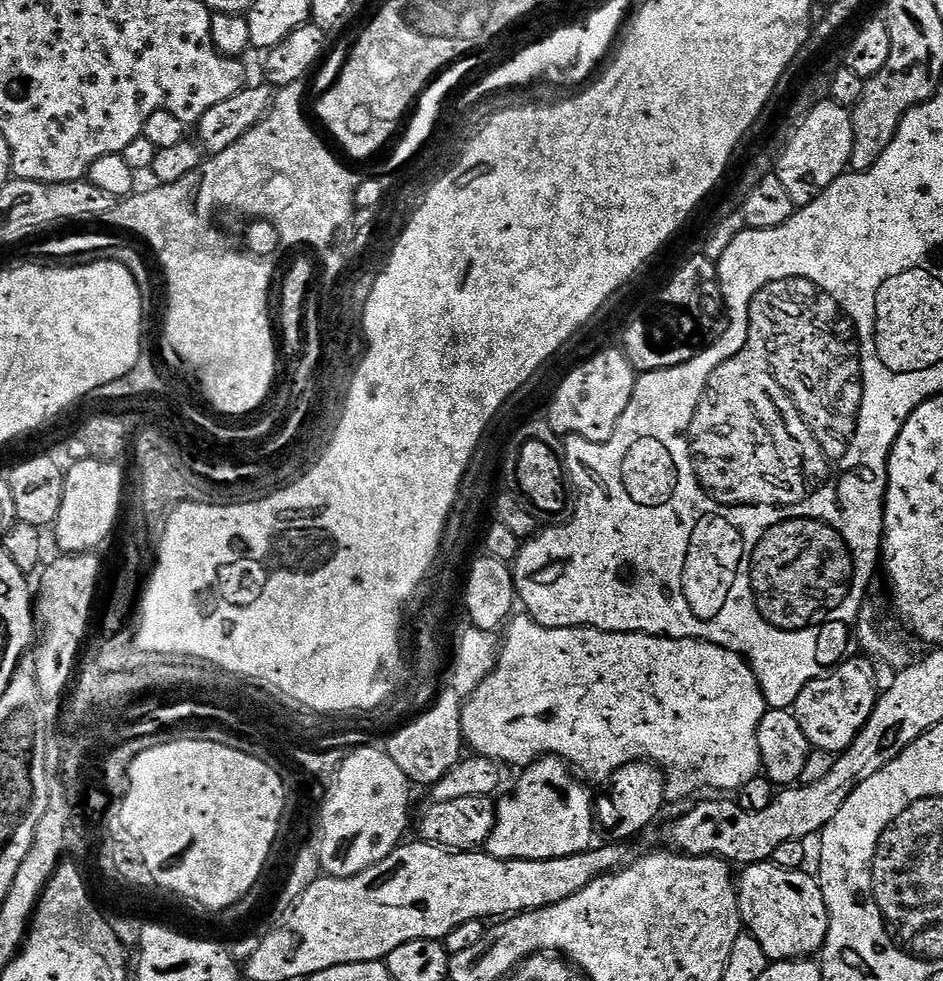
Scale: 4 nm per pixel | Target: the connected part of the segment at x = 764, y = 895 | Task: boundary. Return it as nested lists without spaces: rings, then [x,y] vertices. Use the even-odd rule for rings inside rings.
[[[771,862],[750,864],[738,876],[740,919],[747,935],[758,938],[769,961],[812,958],[824,946],[828,911],[820,881],[807,870],[784,869]]]

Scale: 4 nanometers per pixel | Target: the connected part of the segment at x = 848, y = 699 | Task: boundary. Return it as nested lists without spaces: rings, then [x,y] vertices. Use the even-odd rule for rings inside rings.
[[[854,656],[837,664],[827,676],[807,684],[798,694],[794,705],[798,726],[802,726],[802,734],[806,734],[813,749],[833,754],[845,752],[874,710],[878,699],[876,668],[870,661]]]

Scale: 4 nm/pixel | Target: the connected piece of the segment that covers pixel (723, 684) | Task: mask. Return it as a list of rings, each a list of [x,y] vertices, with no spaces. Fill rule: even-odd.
[[[527,614],[513,615],[507,621],[503,632],[504,640],[502,636],[495,668],[463,701],[461,734],[463,743],[475,755],[485,756],[486,759],[505,766],[511,764],[527,766],[542,756],[559,756],[573,769],[581,768],[588,776],[604,778],[611,777],[613,772],[627,764],[651,762],[664,774],[664,799],[668,802],[684,800],[687,796],[702,791],[703,788],[721,788],[724,791],[721,793],[732,794],[751,779],[761,775],[758,726],[764,717],[766,705],[754,670],[737,652],[731,652],[722,646],[714,646],[705,640],[671,640],[669,636],[648,636],[645,632],[603,632],[597,628],[547,628],[536,623]]]

